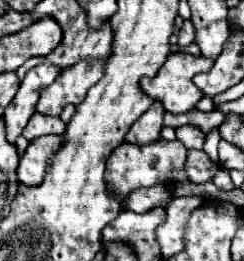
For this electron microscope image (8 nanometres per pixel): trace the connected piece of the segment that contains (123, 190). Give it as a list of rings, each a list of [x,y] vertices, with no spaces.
[[[158,138],[158,142],[154,144],[148,144],[148,146],[136,146],[136,144],[130,144],[130,142],[124,142],[120,144],[110,160],[108,160],[108,172],[106,172],[106,178],[108,178],[108,184],[110,184],[110,190],[114,192],[114,196],[124,202],[124,198],[136,190],[136,188],[142,188],[142,186],[154,186],[158,182],[162,184],[172,184],[172,182],[184,182],[188,180],[186,172],[184,172],[184,162],[186,162],[186,148],[184,144],[180,144],[178,140],[164,140],[164,138]]]

